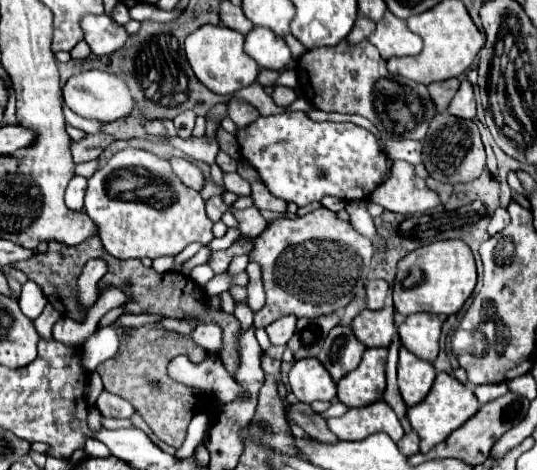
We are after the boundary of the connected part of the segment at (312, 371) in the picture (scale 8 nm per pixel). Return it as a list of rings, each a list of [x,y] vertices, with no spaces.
[[[300,359],[288,373],[290,389],[302,403],[330,401],[336,397],[336,385],[318,359]]]

